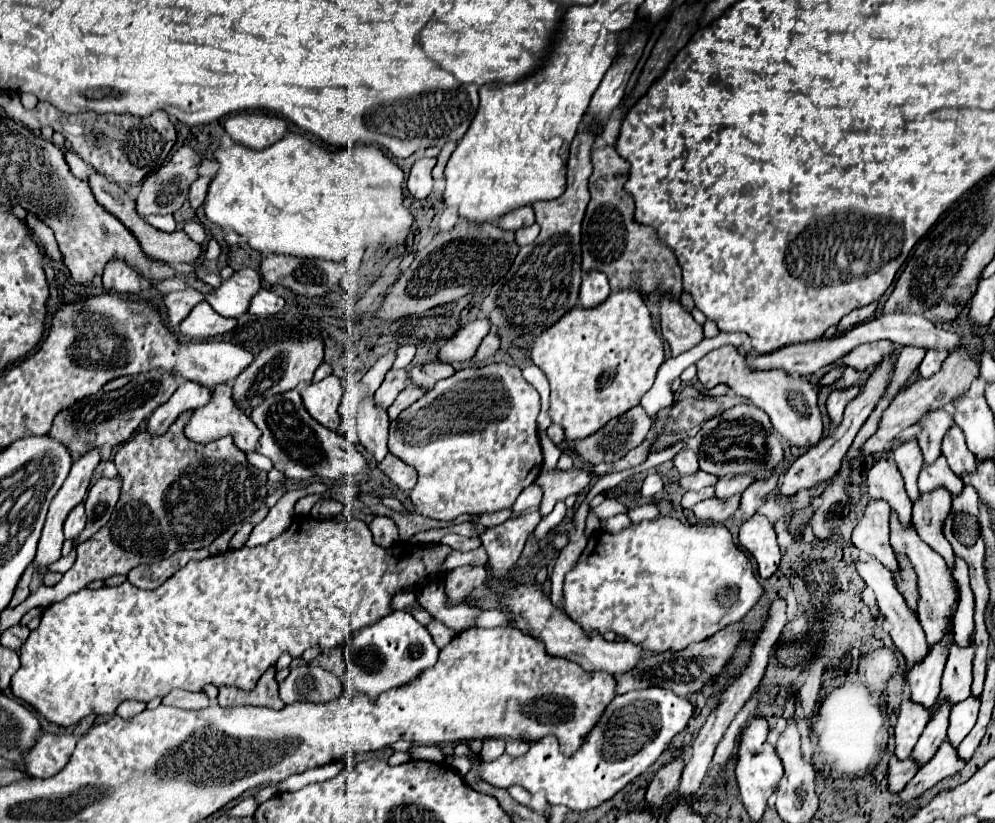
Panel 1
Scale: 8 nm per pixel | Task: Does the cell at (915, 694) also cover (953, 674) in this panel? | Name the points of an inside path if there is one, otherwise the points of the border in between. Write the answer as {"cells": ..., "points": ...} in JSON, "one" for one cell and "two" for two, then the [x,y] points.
{"cells":"two","points":[[929,711],[930,708],[932,708],[932,706],[935,704],[938,694],[940,693],[941,679],[947,662],[949,647],[953,645]]}

